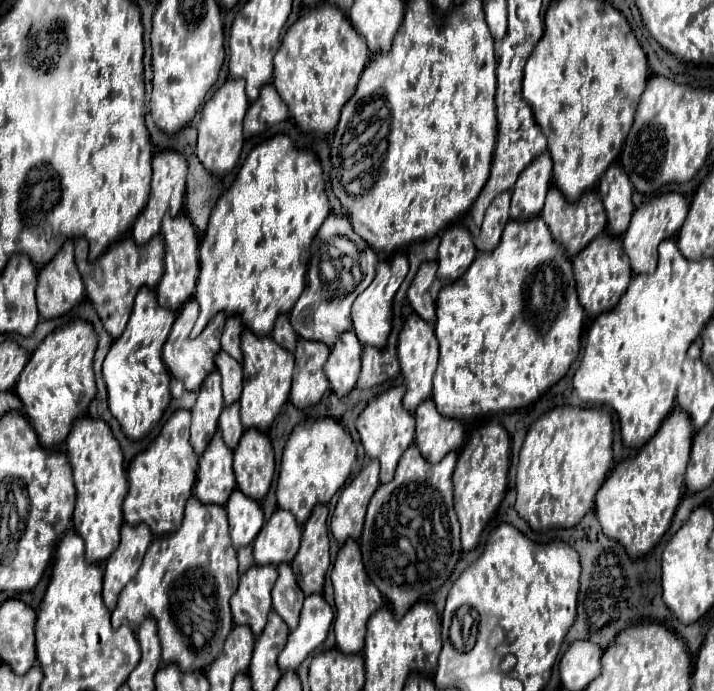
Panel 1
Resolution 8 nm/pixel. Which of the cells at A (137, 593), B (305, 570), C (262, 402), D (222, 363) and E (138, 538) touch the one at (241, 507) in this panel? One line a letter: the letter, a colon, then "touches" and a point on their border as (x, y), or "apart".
A: touches (228, 529)
B: apart
C: apart
D: apart
E: apart

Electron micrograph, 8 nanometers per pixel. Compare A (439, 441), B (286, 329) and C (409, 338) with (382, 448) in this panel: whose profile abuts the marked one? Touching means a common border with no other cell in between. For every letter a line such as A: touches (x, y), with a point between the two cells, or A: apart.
A: touches (414, 427)
B: apart
C: touches (407, 410)

